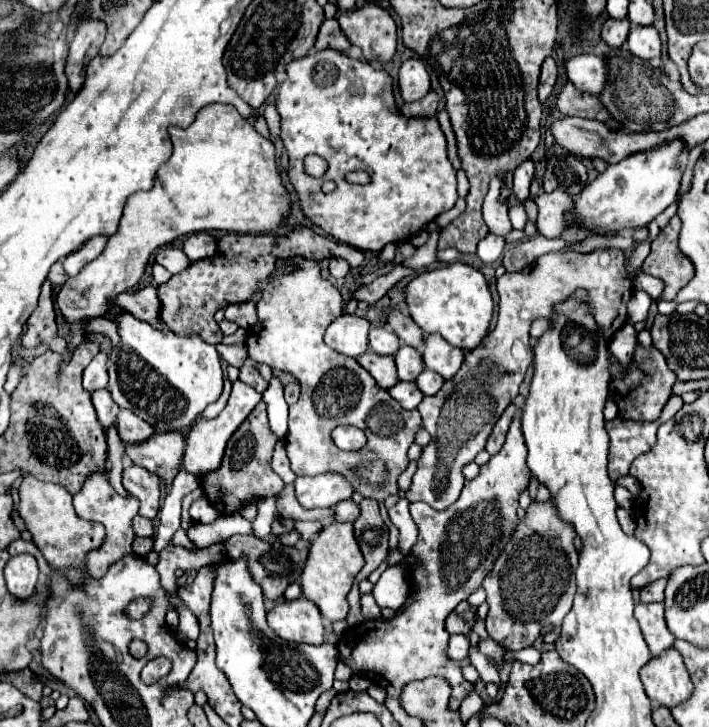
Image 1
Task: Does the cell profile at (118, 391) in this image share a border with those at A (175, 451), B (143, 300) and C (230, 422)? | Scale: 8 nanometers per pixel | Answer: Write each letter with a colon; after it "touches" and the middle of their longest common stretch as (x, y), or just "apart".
A: touches (169, 431)
B: touches (148, 322)
C: touches (193, 424)

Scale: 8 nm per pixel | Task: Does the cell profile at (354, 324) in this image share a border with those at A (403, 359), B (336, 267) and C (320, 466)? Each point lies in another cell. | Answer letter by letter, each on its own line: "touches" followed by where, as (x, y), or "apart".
A: apart
B: apart
C: touches (329, 346)

